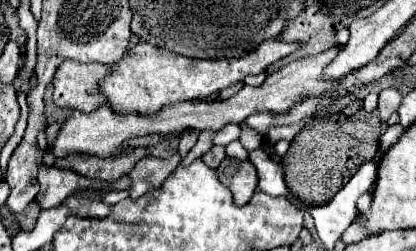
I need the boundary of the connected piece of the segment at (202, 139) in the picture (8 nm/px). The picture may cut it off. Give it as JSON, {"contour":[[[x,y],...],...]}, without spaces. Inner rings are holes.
{"contour":[[[203,130],[203,132],[199,134],[199,140],[197,140],[197,144],[193,146],[193,150],[191,150],[191,152],[189,152],[181,162],[187,162],[187,166],[189,166],[195,158],[201,158],[201,156],[203,156],[211,146],[213,146],[211,138],[213,138],[213,132],[211,132],[211,130],[209,130],[209,132]]]}

